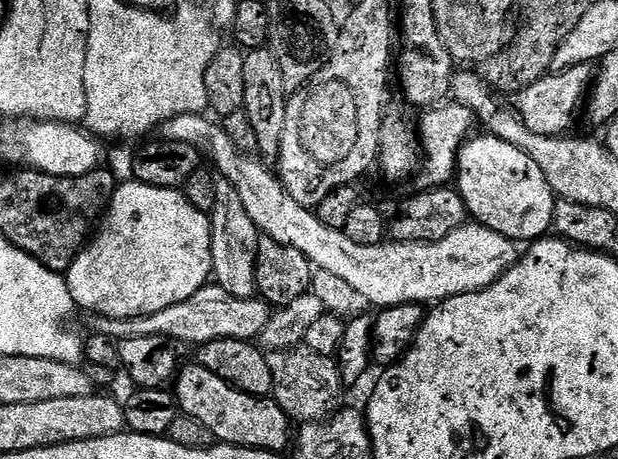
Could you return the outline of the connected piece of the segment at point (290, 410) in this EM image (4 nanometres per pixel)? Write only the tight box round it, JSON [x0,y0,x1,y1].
[268,347,343,423]

